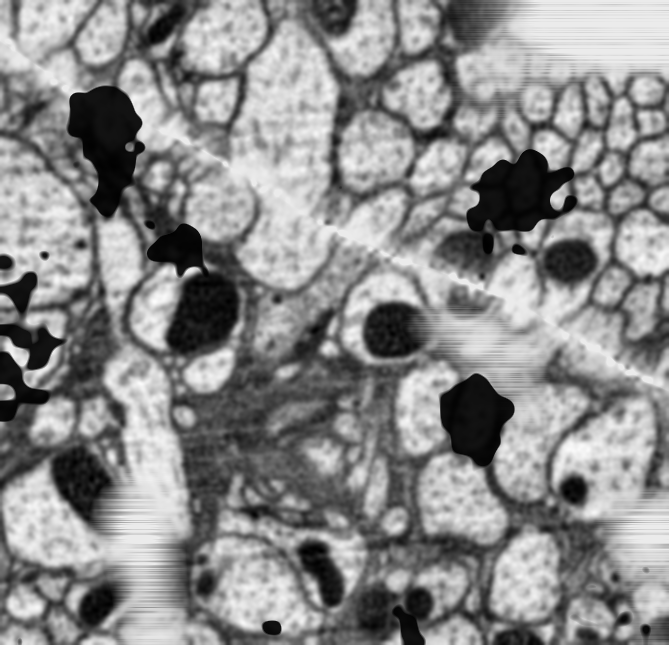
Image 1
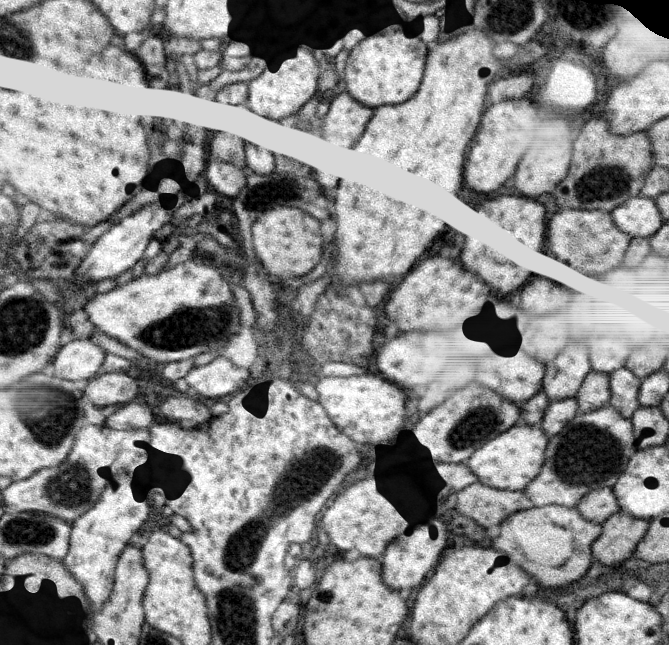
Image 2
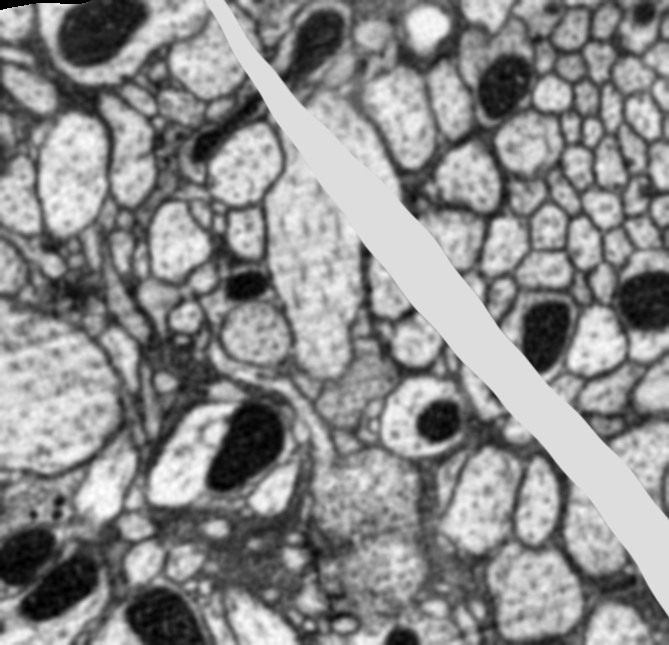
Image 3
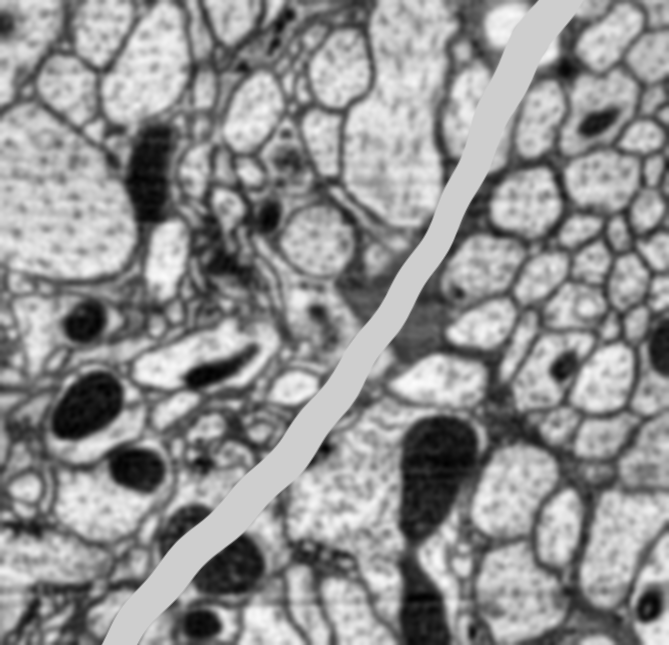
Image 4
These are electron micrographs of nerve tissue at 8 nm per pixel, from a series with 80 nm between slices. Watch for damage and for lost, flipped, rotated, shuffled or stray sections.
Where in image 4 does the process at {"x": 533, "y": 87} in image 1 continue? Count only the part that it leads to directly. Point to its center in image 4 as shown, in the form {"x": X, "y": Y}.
{"x": 648, "y": 212}

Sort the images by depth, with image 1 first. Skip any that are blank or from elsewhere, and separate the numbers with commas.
1, 3, 2, 4

